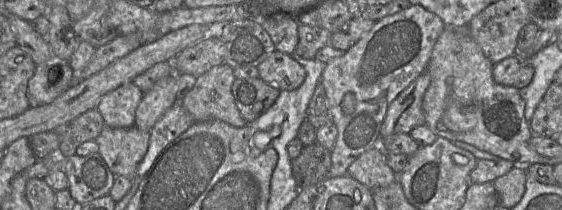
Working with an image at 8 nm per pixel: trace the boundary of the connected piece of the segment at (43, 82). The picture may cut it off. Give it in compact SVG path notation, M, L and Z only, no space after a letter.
M52 55L47 61L36 65L28 82L30 107L53 102L73 85L73 71L68 61Z

